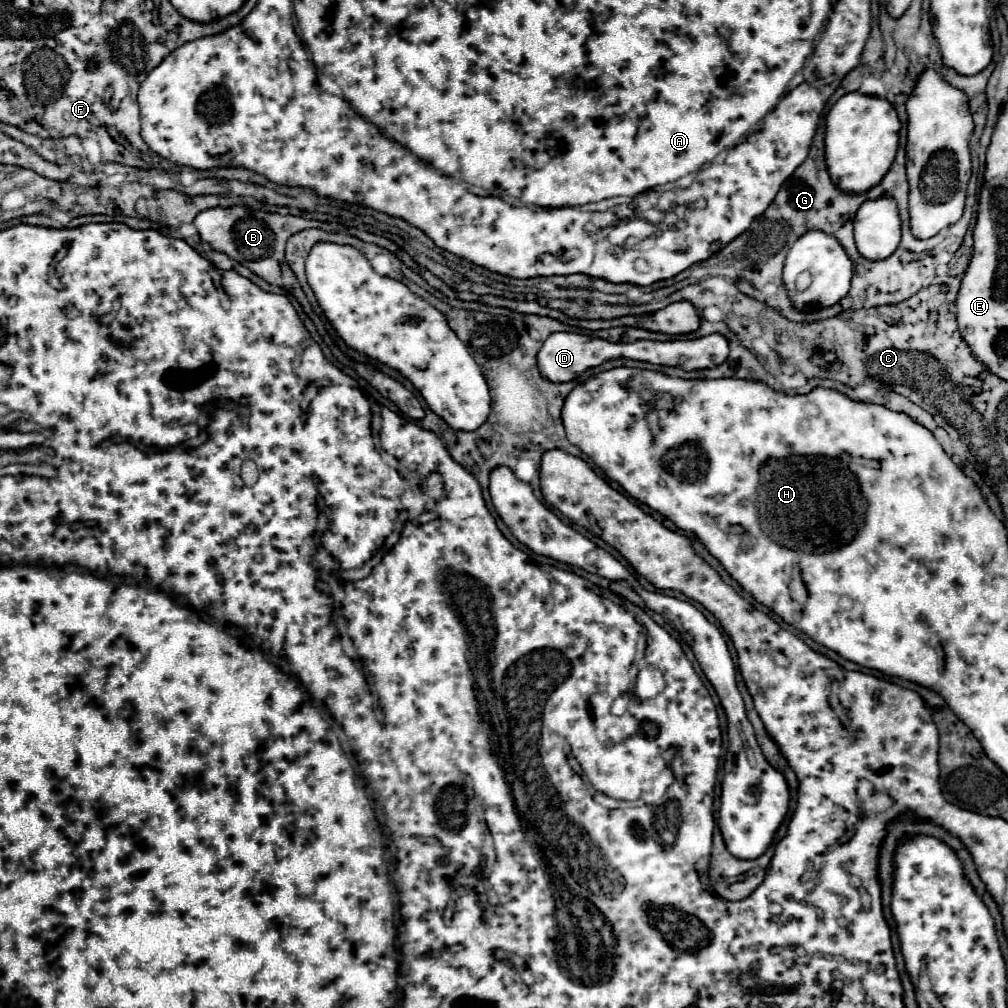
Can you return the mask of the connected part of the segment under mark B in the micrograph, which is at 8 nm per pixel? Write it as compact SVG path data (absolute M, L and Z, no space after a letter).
M231 207L231 209L207 209L201 211L193 225L197 227L197 233L201 237L201 241L209 243L215 251L221 251L225 255L229 255L229 259L245 265L249 271L253 271L257 277L265 279L267 283L285 289L287 293L291 293L293 297L297 297L305 311L309 313L309 303L305 301L305 295L301 291L301 285L297 281L297 277L291 273L291 267L285 261L285 241L303 229L309 227L321 227L325 231L331 231L331 223L317 223L317 221L305 221L301 217L293 217L293 215L277 215L277 213L265 213L265 211L253 211L247 207Z

